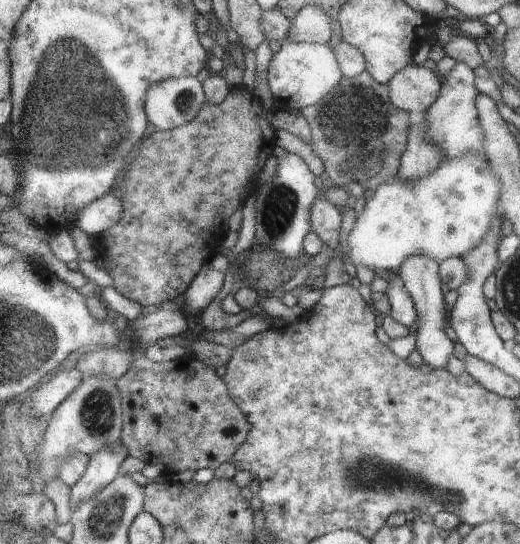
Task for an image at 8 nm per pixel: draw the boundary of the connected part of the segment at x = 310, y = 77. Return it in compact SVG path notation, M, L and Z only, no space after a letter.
M284 41L281 49L273 54L267 78L273 99L283 101L289 109L300 110L319 103L321 97L341 83L343 73L328 44Z

